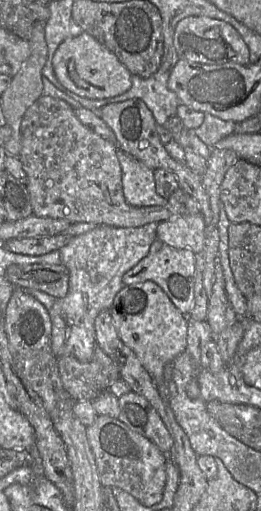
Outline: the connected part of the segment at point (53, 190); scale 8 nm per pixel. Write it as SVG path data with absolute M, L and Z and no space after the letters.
M42 95L26 111L21 123L21 151L19 159L27 174L26 187L30 195L33 215L66 219L70 223L91 222L113 227L140 227L180 216L186 194L180 187L163 206L134 207L127 203L122 188L122 170L117 159L118 147L82 124L75 110L66 102Z

